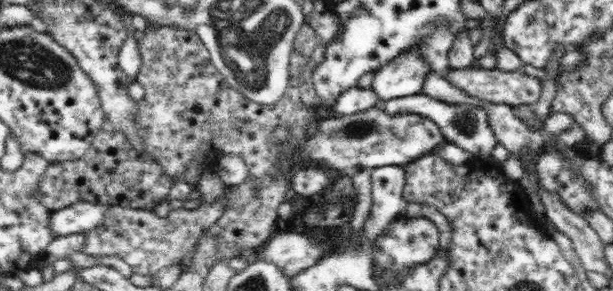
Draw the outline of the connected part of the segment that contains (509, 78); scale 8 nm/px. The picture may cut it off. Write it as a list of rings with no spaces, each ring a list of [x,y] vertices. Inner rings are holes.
[[[470,66],[462,69],[448,69],[442,74],[442,77],[446,77],[450,81],[450,85],[464,90],[468,95],[494,104],[507,104],[511,106],[520,106],[520,104],[535,105],[538,102],[538,98],[540,98],[540,92],[542,92],[542,80],[520,73],[520,70],[502,72],[497,68],[488,70],[482,67],[475,68]]]

